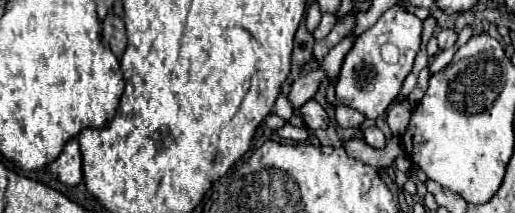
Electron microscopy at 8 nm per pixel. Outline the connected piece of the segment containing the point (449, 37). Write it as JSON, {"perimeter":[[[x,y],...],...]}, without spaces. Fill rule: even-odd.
{"perimeter":[[[443,28],[443,30],[439,30],[439,34],[437,34],[437,40],[439,40],[439,48],[441,48],[441,50],[447,50],[447,48],[451,48],[451,46],[455,44],[455,40],[457,40],[457,34],[455,34],[455,30]]]}

